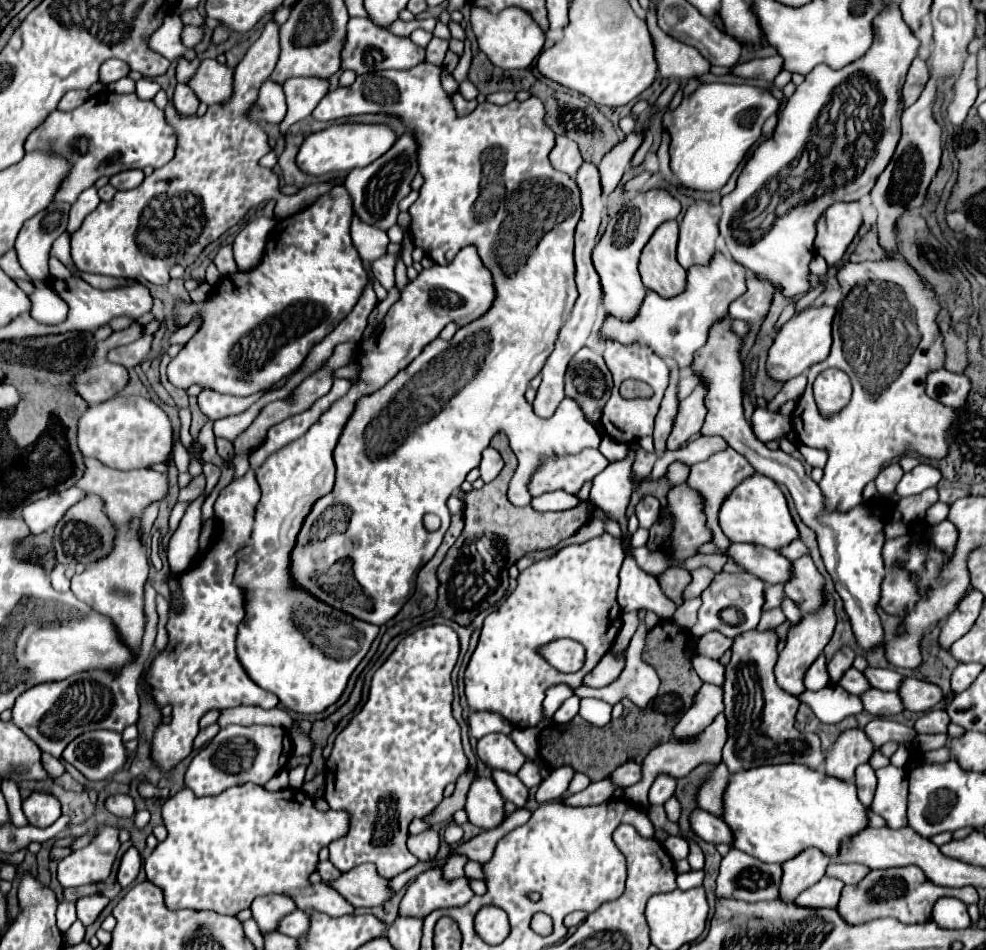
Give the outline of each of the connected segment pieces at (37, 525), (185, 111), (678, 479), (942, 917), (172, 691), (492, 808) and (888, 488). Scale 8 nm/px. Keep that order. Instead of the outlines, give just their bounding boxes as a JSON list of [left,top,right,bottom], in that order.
[[22,488,86,534],[172,84,200,116],[666,462,690,484],[932,898,970,930],[148,378,350,772],[466,778,504,828],[876,460,902,496]]

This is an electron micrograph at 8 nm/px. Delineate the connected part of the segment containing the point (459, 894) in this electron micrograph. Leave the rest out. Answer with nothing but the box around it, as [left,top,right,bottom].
[400,868,474,916]

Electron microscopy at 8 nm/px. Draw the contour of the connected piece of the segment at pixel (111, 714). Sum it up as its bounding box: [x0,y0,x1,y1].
[12,581,158,758]

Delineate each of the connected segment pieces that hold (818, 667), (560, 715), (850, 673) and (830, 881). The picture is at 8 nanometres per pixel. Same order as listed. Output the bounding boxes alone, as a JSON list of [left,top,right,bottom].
[[804,656,830,692],[552,696,580,724],[838,668,870,694],[796,876,844,908]]

